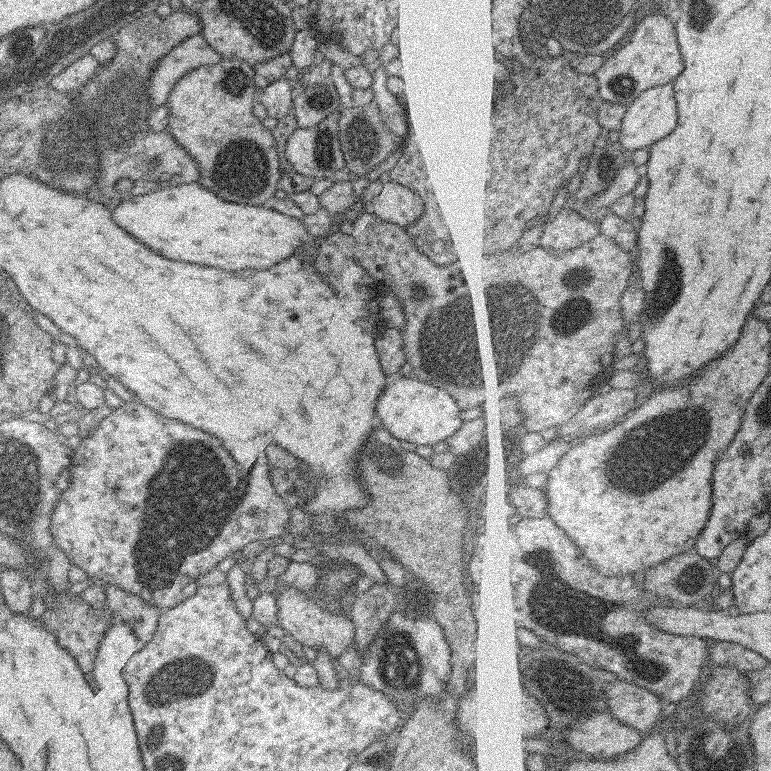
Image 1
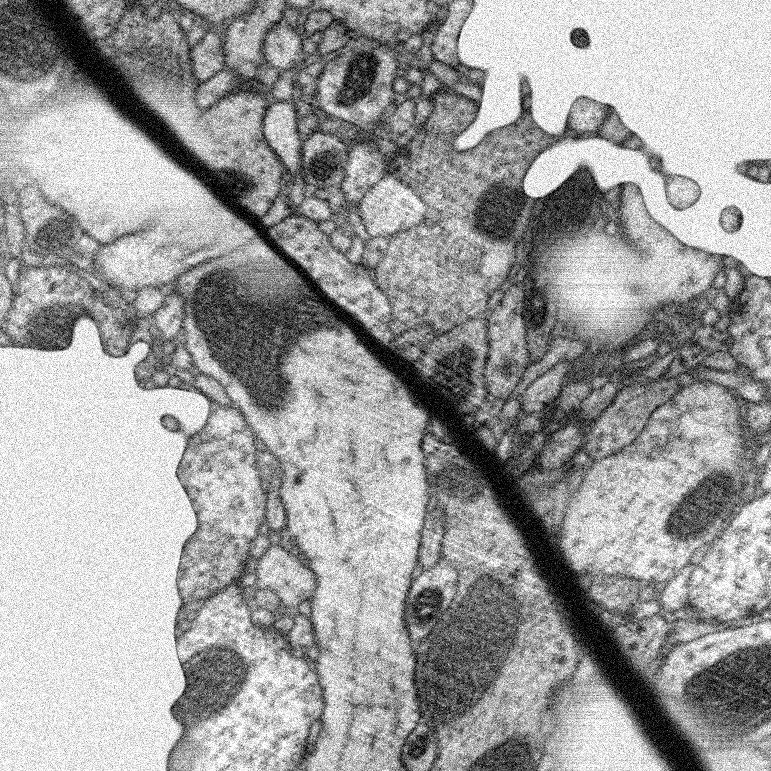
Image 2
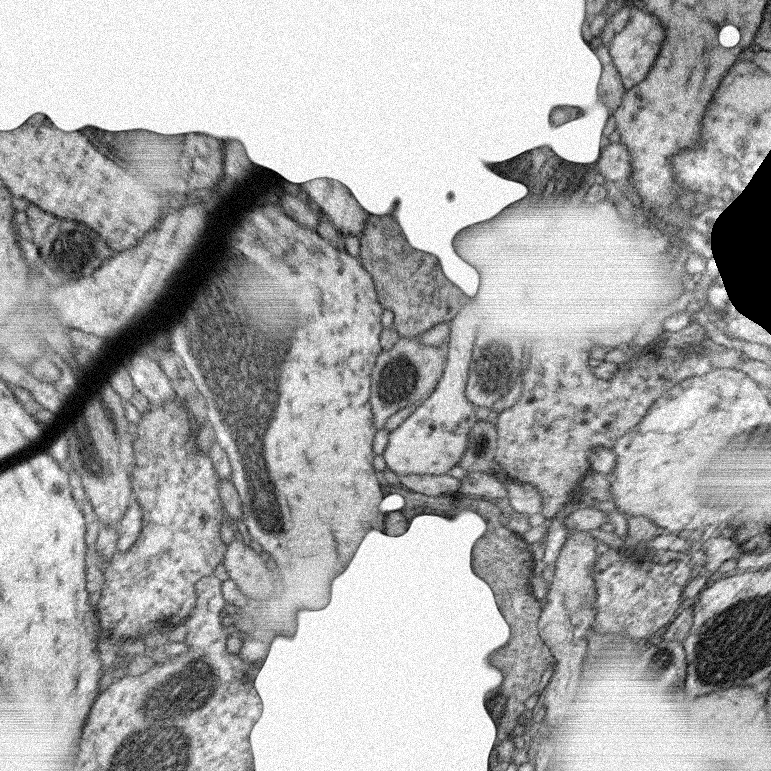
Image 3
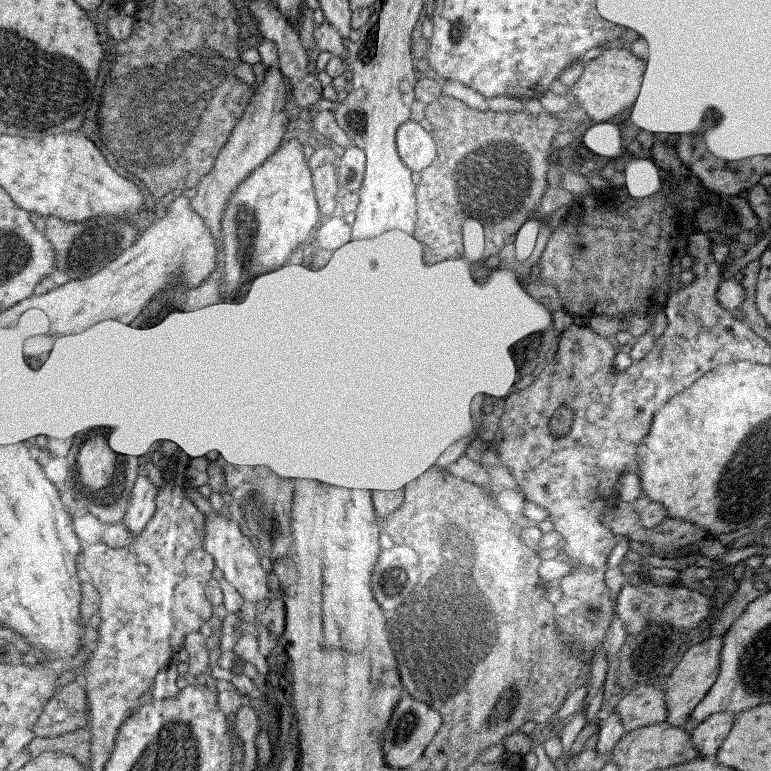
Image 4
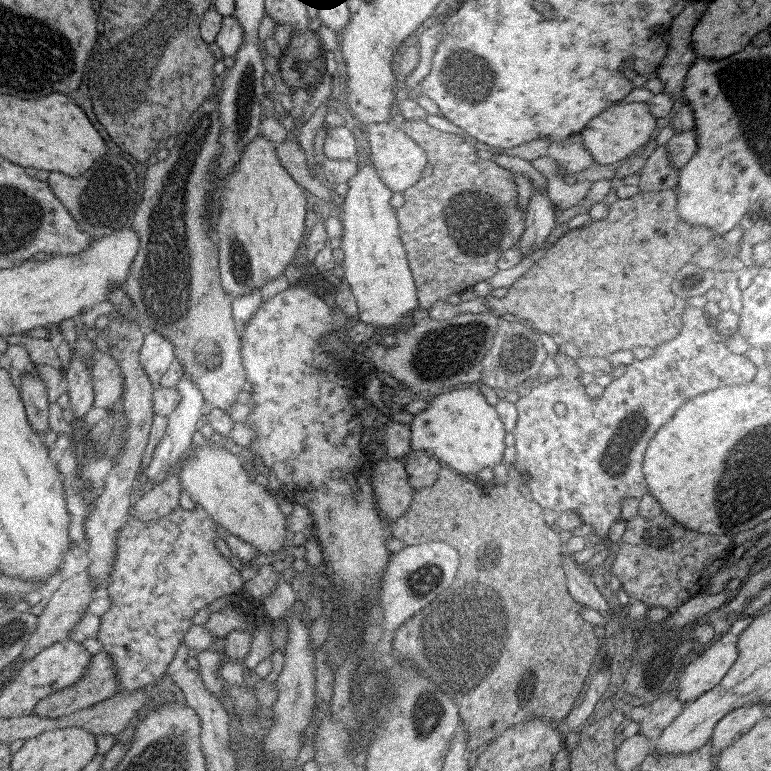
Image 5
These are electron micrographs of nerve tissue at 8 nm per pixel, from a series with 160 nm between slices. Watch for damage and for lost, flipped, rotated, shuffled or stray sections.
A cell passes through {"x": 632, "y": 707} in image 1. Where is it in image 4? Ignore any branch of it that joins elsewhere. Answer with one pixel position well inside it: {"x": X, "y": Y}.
{"x": 644, "y": 706}

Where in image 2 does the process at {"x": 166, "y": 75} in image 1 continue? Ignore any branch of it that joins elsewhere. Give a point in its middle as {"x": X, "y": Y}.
{"x": 206, "y": 58}

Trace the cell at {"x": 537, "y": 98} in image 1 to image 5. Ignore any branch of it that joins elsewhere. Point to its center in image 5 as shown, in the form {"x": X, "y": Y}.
{"x": 458, "y": 219}

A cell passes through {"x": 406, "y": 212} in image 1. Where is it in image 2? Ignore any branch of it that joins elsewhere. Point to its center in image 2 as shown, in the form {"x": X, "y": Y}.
{"x": 388, "y": 208}

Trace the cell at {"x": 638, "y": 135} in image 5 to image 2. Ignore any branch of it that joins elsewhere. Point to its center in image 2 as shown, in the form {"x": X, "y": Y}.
{"x": 586, "y": 104}

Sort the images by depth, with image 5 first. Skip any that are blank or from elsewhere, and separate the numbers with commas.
5, 4, 3, 2, 1

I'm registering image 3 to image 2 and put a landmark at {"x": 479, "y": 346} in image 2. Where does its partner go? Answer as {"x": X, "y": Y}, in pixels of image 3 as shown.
{"x": 465, "y": 332}

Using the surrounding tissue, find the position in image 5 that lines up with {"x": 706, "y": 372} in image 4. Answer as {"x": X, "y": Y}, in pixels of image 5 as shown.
{"x": 684, "y": 396}

